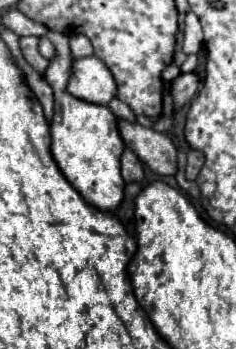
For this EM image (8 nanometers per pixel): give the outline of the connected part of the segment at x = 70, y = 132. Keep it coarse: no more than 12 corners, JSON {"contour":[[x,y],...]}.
{"contour":[[49,31],[51,155],[87,203],[123,199],[119,119],[69,95],[69,35]]}

